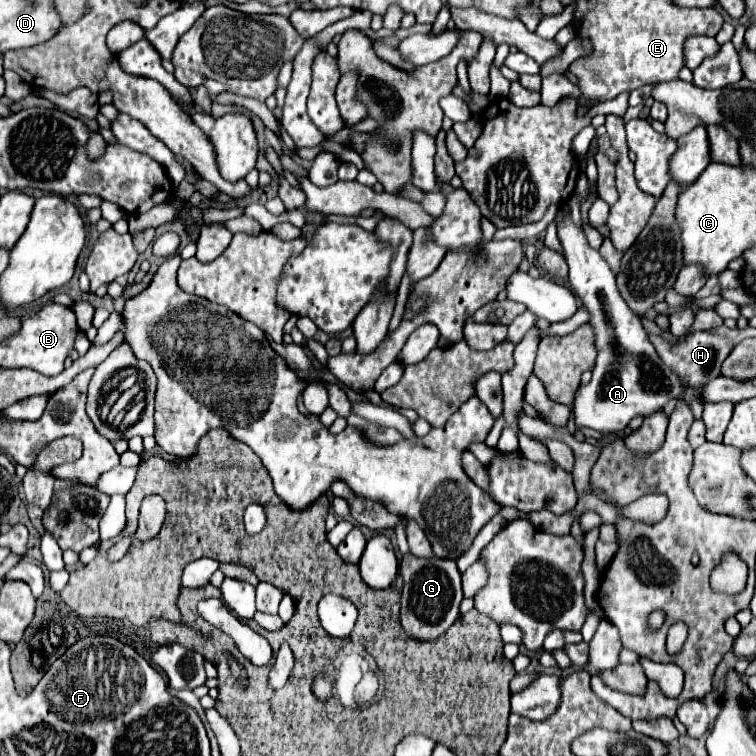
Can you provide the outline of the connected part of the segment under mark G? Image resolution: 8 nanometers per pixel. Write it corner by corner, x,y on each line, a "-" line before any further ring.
405,554
399,572
403,576
401,624
405,632
417,640
439,638
459,618
459,604
463,600
463,590
457,564
453,560
417,558
413,554

